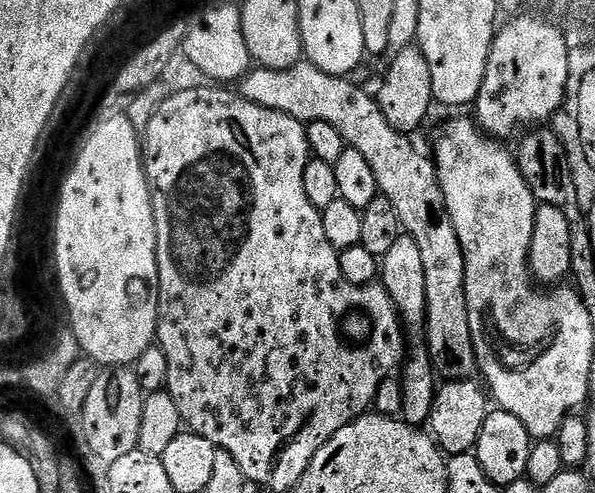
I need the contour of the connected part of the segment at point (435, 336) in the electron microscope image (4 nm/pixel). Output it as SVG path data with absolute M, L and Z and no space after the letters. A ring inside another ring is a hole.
M303 60L287 70L251 69L250 73L242 77L240 94L252 104L284 112L303 124L332 124L349 149L364 155L364 161L372 167L372 176L376 176L379 195L390 200L392 208L396 210L401 233L409 234L420 251L426 297L424 349L430 356L430 362L443 379L473 379L479 369L472 328L468 324L463 252L446 212L433 161L427 155L425 158L410 143L411 139L407 135L392 128L392 124L384 120L384 112L371 91L369 94L350 81L349 77L328 75L318 70L313 63Z

